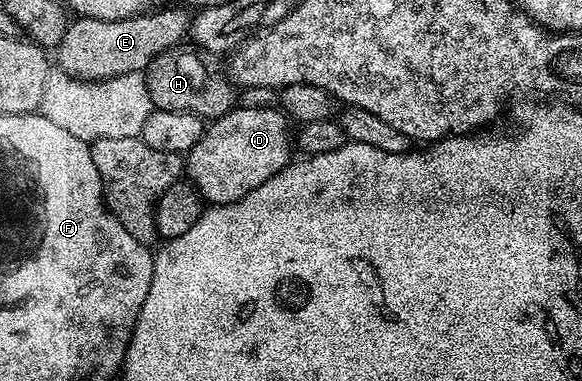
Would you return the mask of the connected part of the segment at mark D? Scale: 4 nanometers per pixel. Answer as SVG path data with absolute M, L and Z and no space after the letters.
M240 104L205 125L202 136L186 155L187 181L196 187L205 203L225 206L242 200L242 196L264 184L271 174L277 174L293 161L290 130L288 134L290 119L283 110L272 106Z

